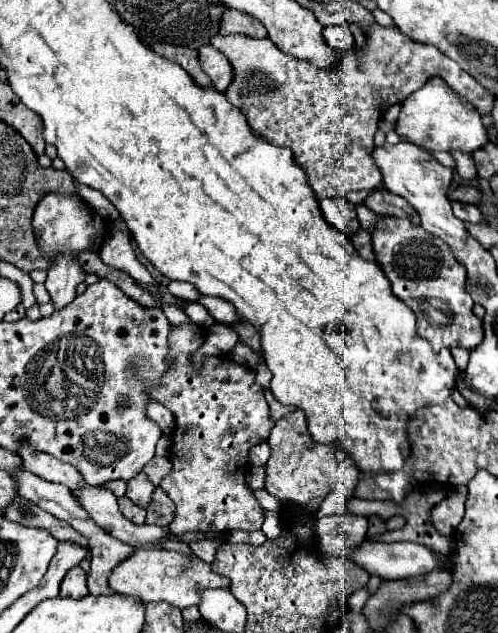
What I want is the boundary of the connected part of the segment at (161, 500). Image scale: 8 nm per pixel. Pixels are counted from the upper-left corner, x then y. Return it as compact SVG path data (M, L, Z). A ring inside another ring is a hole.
M156 487L154 495L152 495L152 501L146 507L146 511L148 511L148 517L146 517L146 523L148 525L158 525L158 527L164 527L166 529L166 525L170 525L172 519L174 519L176 507L170 501L170 497L164 495L162 487Z

